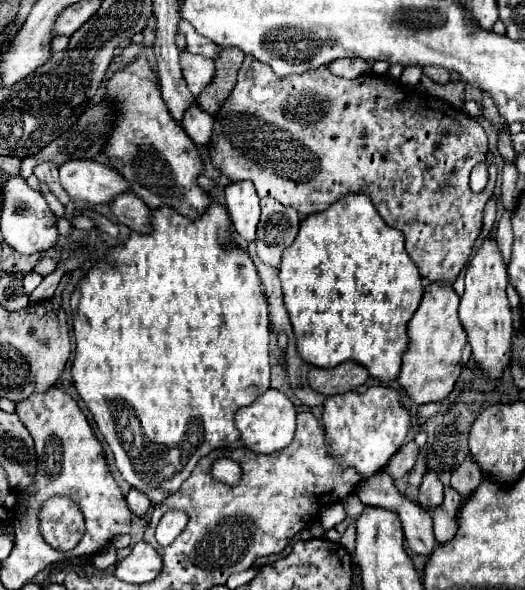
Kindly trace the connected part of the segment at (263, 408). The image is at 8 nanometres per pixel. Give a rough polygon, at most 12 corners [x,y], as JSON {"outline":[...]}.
{"outline":[[268,389],[236,413],[242,441],[274,453],[292,441],[296,409]]}

